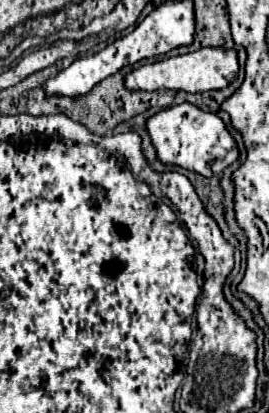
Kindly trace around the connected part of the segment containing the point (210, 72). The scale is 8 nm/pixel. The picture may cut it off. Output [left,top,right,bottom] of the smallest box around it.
[125,47,239,93]

